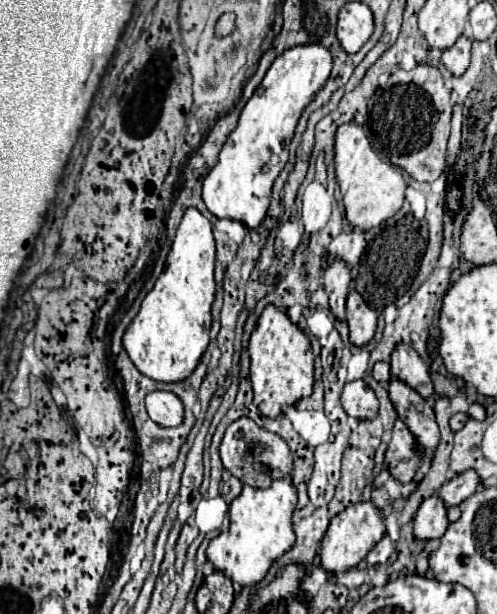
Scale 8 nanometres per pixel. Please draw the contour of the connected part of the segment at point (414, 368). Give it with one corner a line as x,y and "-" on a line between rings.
398,343
390,355
390,365
392,365
392,375
402,379
412,389
416,389
424,399
434,395
430,367
410,345

